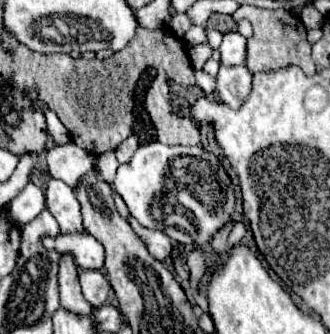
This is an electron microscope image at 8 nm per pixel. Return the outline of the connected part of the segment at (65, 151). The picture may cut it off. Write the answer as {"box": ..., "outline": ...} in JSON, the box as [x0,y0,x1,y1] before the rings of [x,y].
{"box":[47,141,97,189],"outline":[[[73,141],[47,149],[47,165],[51,177],[63,181],[71,189],[75,189],[75,183],[79,183],[79,179],[83,179],[87,171],[93,171],[95,161],[97,157],[83,151]]]}

